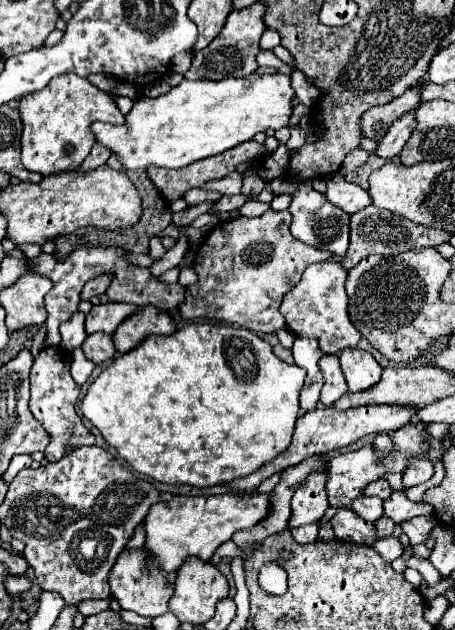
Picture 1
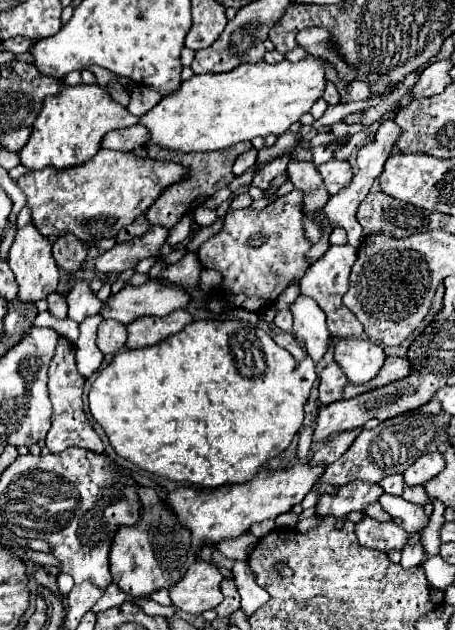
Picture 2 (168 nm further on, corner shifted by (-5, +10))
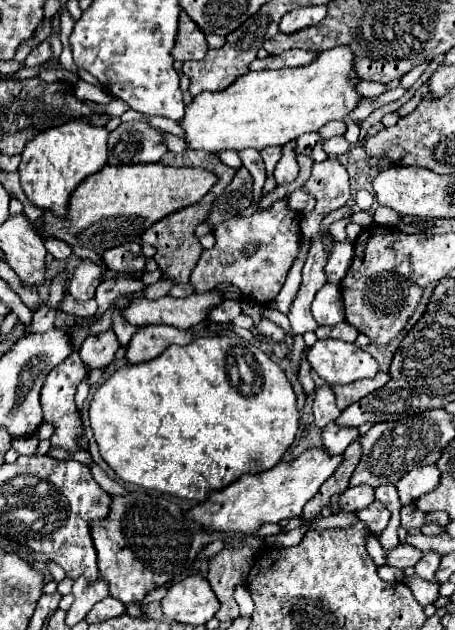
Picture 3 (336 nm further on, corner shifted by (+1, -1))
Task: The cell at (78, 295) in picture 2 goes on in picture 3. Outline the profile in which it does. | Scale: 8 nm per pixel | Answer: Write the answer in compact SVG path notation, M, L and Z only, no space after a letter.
M90 259L80 261L80 265L74 269L68 293L78 301L92 299L96 287L102 283L104 273L106 273L104 265L98 265L94 261L90 261Z

